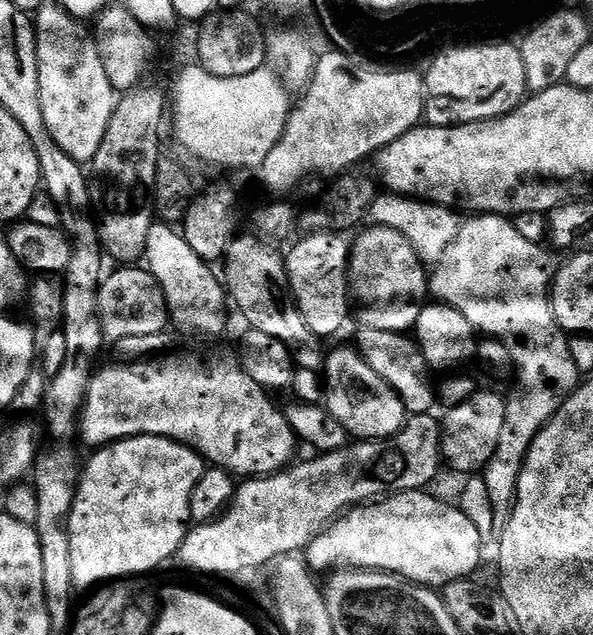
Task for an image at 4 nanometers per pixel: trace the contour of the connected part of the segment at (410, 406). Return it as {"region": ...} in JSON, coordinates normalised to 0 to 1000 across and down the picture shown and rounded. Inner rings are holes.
{"region":[[[614,517],[602,526],[600,535],[604,553],[614,569],[626,576],[631,589],[637,589],[637,595],[649,598],[675,622],[675,630],[690,650],[727,650],[730,647],[728,635],[737,635],[739,624],[732,616],[732,602],[728,608],[728,598],[722,594],[725,591],[722,573],[700,534],[671,523]]]}

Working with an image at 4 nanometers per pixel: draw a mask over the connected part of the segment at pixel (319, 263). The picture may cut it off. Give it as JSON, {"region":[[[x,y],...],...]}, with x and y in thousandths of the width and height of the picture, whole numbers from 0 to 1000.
{"region":[[[560,362],[531,365],[514,370],[509,375],[513,378],[482,397],[486,452],[494,474],[516,513],[535,532],[577,521],[590,494],[590,479],[540,479],[543,447],[560,447],[560,438],[570,438],[570,431],[577,431],[577,441],[590,441],[590,384],[577,373],[580,372]]]}

